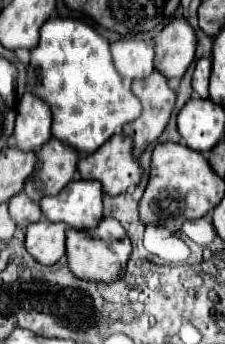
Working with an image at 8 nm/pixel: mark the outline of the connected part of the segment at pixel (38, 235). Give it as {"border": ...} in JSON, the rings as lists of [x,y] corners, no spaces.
{"border":[[[46,218],[30,224],[26,228],[26,250],[40,262],[40,264],[56,264],[66,248],[66,224],[64,222],[50,222]]]}

